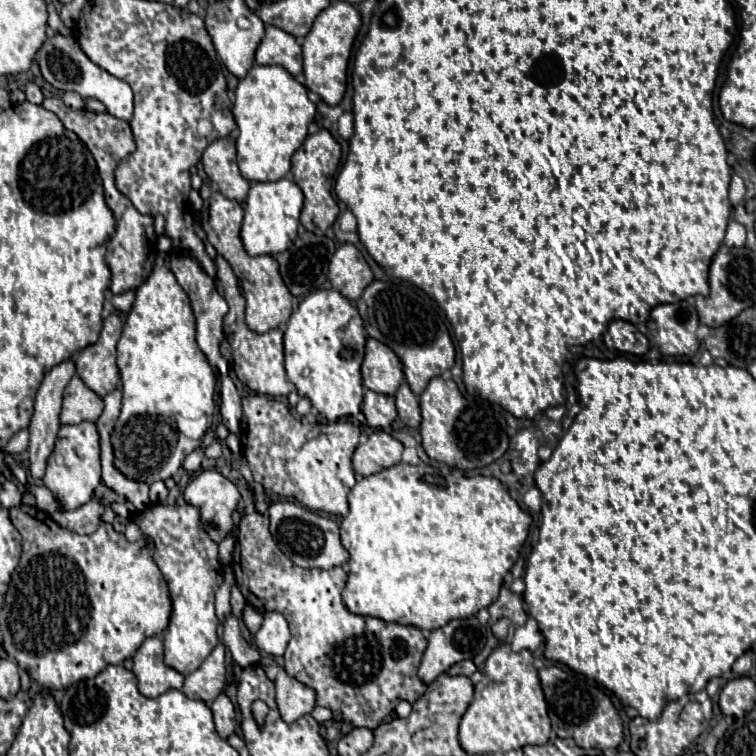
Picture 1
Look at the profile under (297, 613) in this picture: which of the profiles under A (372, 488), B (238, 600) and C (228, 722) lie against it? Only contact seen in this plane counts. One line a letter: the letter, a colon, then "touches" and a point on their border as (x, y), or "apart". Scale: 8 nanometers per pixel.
A: touches (370, 615)
B: touches (241, 593)
C: apart

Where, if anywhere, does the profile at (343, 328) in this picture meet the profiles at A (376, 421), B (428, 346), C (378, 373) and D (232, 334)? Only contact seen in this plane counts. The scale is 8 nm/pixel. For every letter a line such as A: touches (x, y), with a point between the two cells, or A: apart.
A: touches (362, 398)
B: touches (364, 325)
C: touches (362, 363)
D: touches (284, 363)

